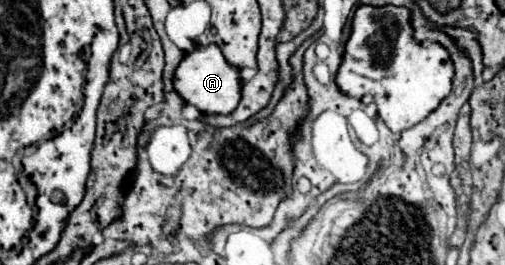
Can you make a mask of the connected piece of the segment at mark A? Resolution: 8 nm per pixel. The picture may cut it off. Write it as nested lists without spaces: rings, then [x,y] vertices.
[[[215,43],[207,47],[197,47],[195,51],[183,55],[173,75],[173,87],[185,103],[195,105],[201,113],[221,113],[221,115],[227,115],[237,107],[241,91],[239,73],[225,61],[223,53]]]

